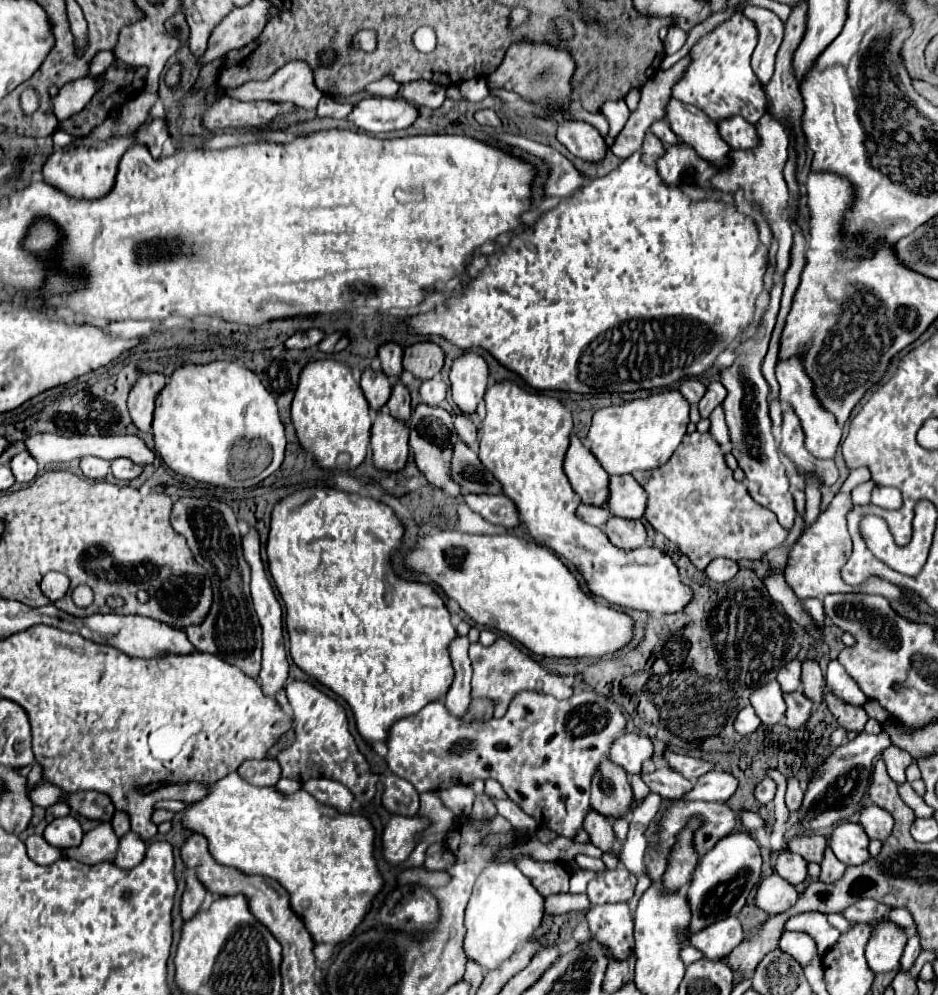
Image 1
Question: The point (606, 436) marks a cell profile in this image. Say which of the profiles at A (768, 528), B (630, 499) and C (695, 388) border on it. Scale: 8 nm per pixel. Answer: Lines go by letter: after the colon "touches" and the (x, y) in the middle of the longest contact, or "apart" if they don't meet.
A: touches (665, 462)
B: touches (620, 474)
C: touches (682, 395)

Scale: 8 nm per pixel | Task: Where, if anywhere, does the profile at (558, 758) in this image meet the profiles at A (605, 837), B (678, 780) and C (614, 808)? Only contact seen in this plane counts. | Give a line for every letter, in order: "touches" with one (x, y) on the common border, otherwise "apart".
A: touches (585, 817)
B: apart
C: touches (591, 780)

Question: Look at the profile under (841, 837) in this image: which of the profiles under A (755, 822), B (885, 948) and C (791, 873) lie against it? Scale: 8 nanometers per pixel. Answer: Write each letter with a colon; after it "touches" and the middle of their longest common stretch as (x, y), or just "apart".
A: apart
B: apart
C: apart

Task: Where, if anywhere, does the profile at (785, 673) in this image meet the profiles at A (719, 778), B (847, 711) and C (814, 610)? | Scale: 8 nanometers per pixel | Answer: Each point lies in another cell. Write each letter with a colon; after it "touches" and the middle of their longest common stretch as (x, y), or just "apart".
A: apart
B: apart
C: apart

